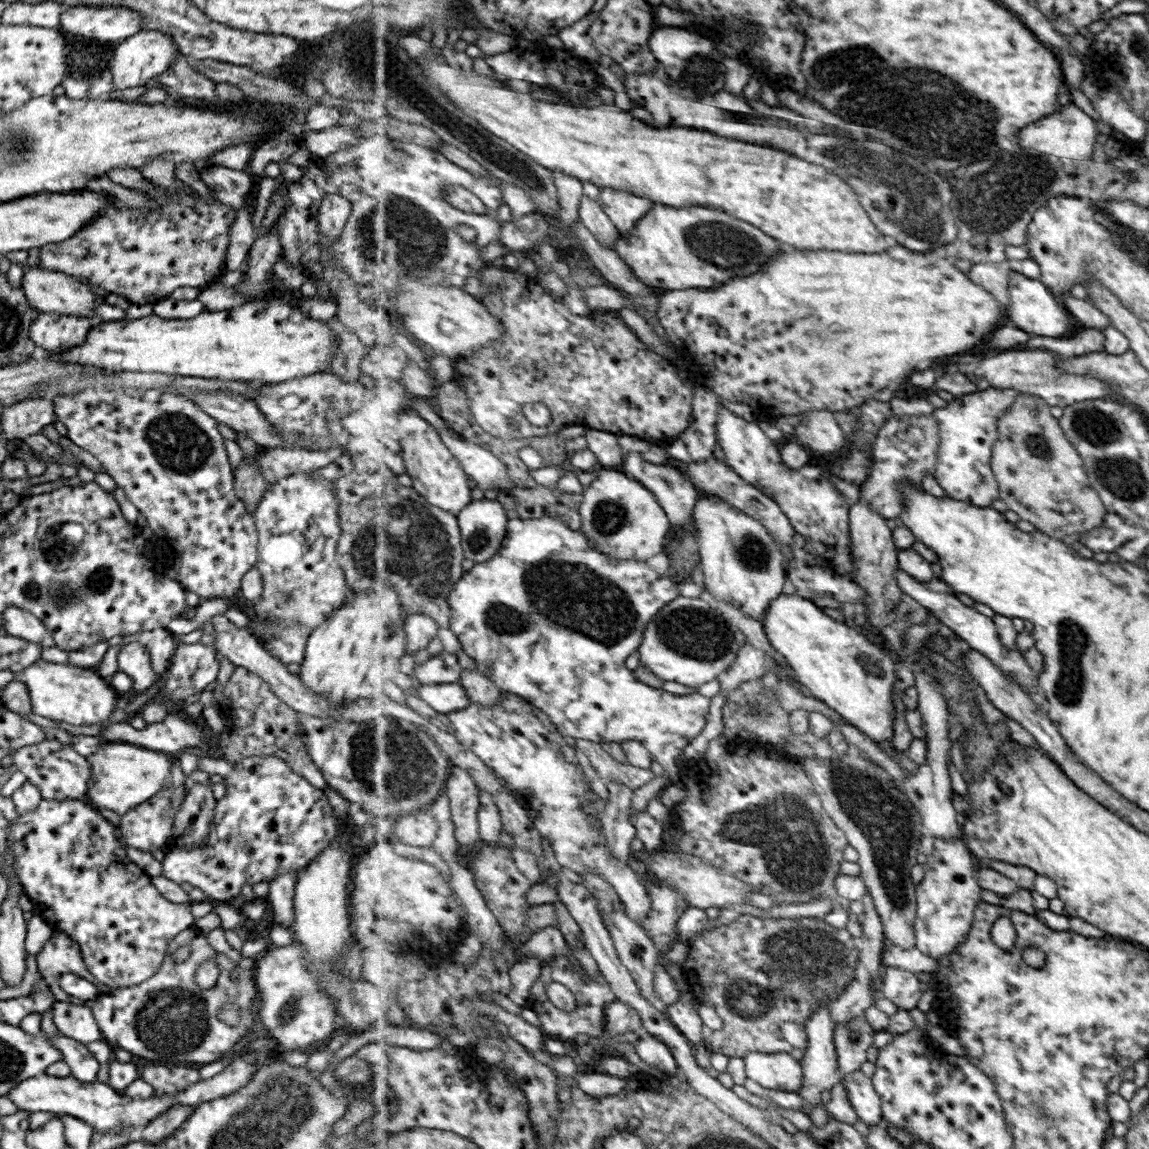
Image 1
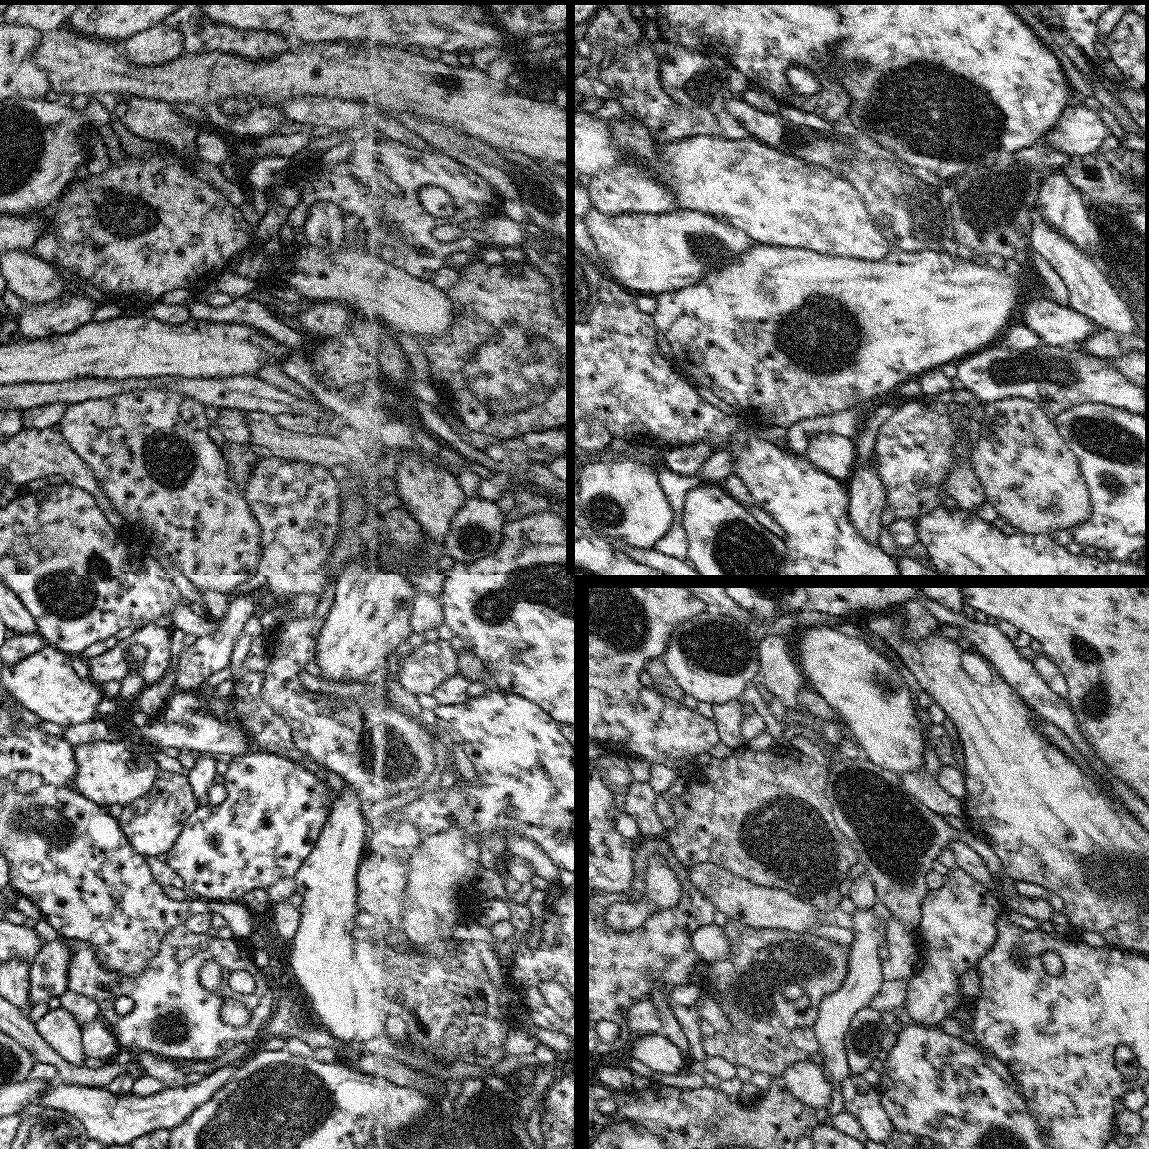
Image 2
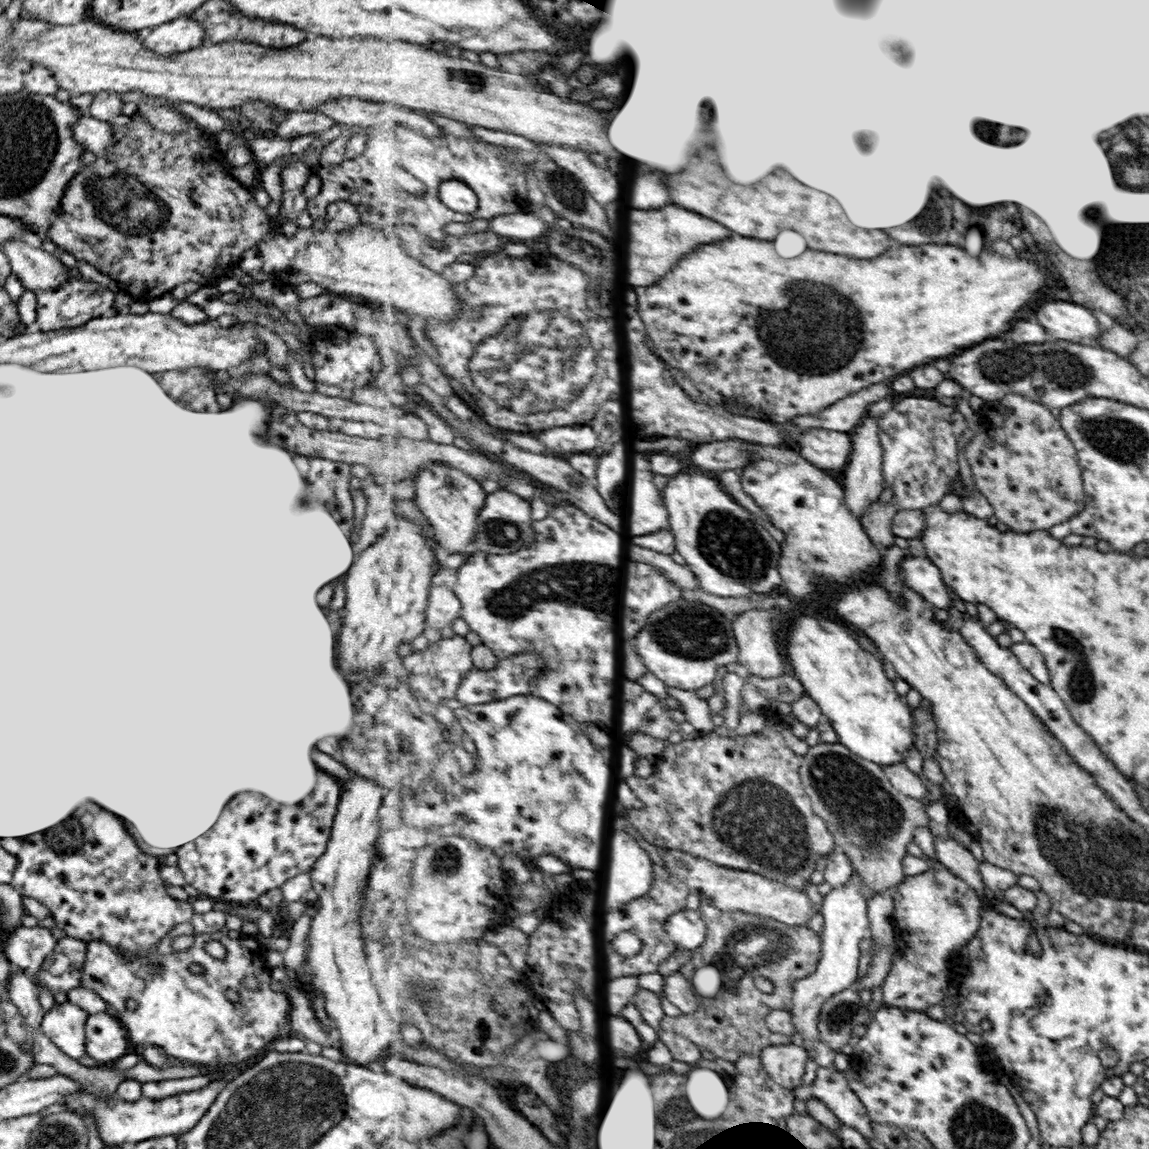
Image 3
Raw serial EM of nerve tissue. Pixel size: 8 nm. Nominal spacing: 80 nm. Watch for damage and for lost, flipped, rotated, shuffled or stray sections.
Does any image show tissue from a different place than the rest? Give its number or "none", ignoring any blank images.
none

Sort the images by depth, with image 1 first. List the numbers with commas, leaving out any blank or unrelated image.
1, 2, 3

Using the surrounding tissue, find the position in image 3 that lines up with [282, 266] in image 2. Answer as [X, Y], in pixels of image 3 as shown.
[298, 262]

